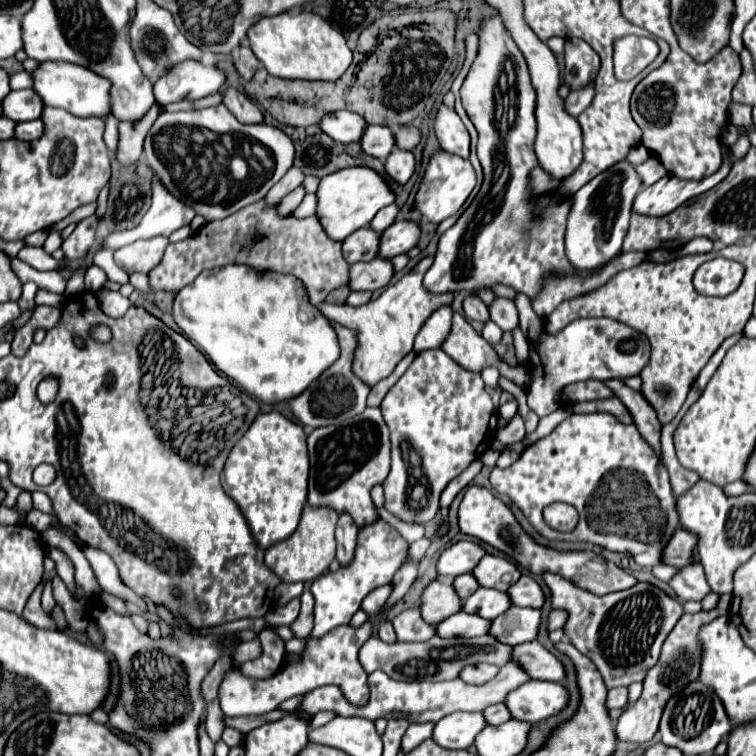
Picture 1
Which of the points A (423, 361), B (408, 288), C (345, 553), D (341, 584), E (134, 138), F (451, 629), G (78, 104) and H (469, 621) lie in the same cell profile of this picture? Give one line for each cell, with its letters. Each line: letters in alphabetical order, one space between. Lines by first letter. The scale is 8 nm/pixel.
A
B
C
D
E
F H
G

